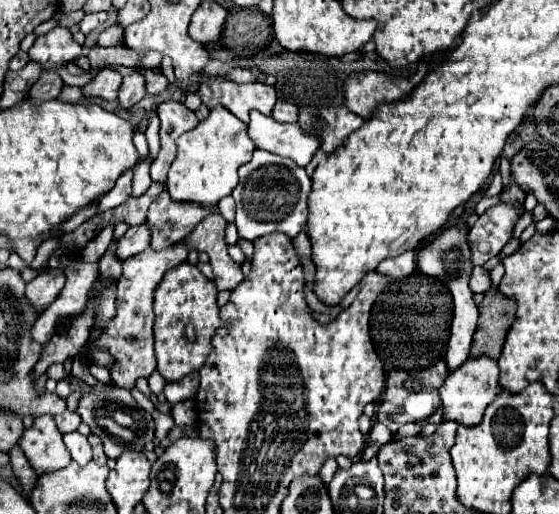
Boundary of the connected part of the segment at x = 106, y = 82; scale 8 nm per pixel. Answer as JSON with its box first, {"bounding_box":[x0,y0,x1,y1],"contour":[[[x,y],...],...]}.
{"bounding_box":[84,67,122,101],"contour":[[[104,67],[96,73],[96,77],[84,87],[84,95],[90,97],[102,97],[106,101],[116,101],[118,99],[118,91],[122,85],[122,73],[110,67]]]}

